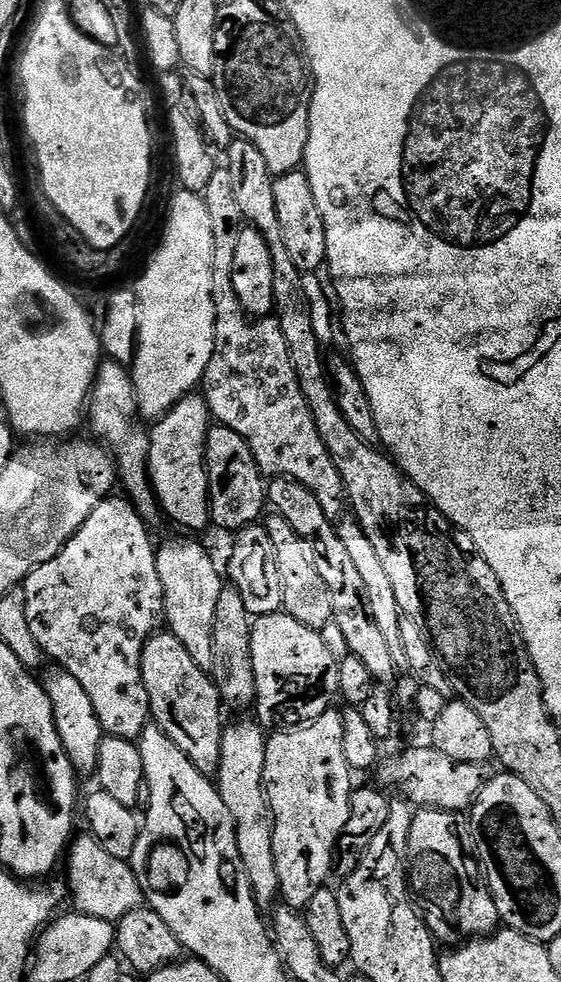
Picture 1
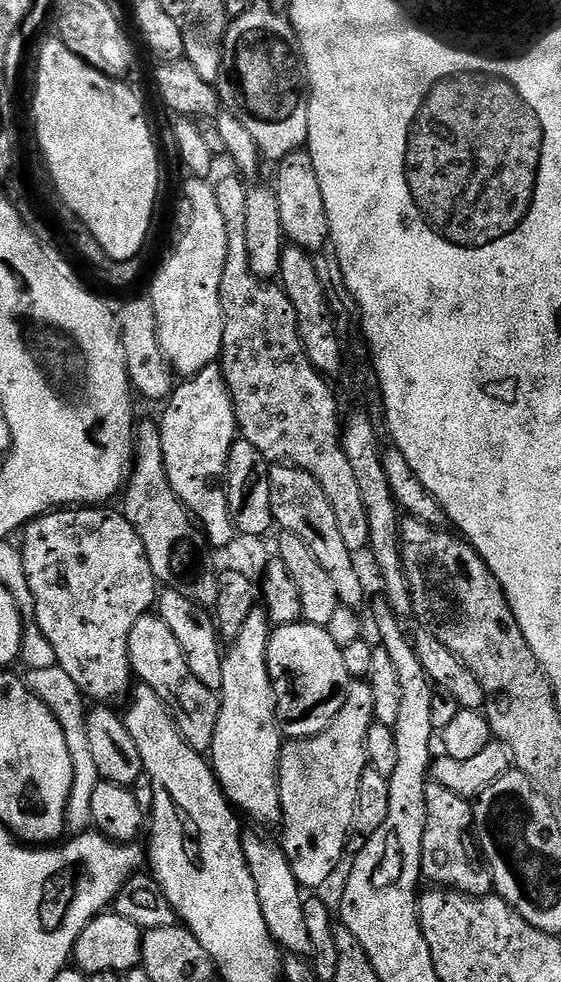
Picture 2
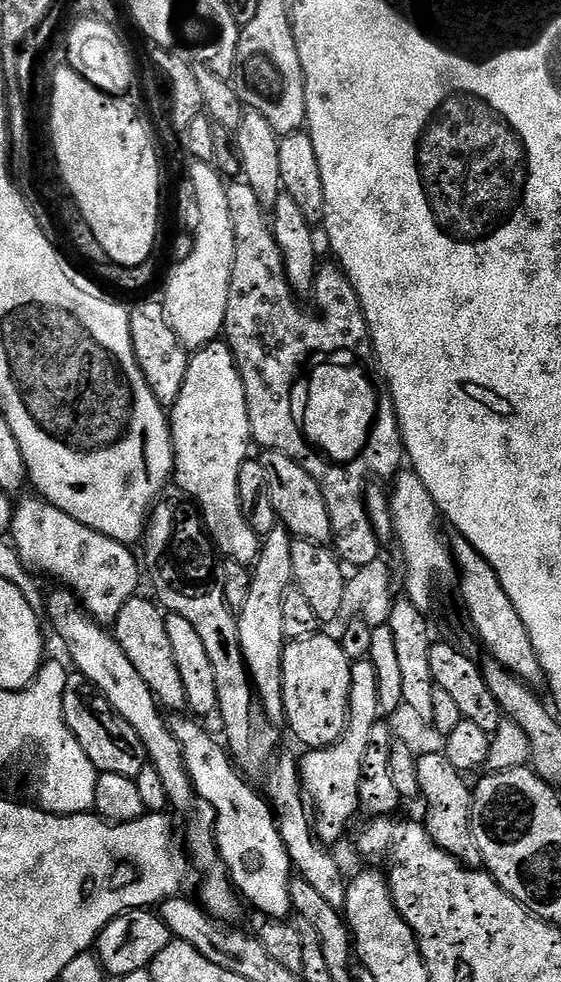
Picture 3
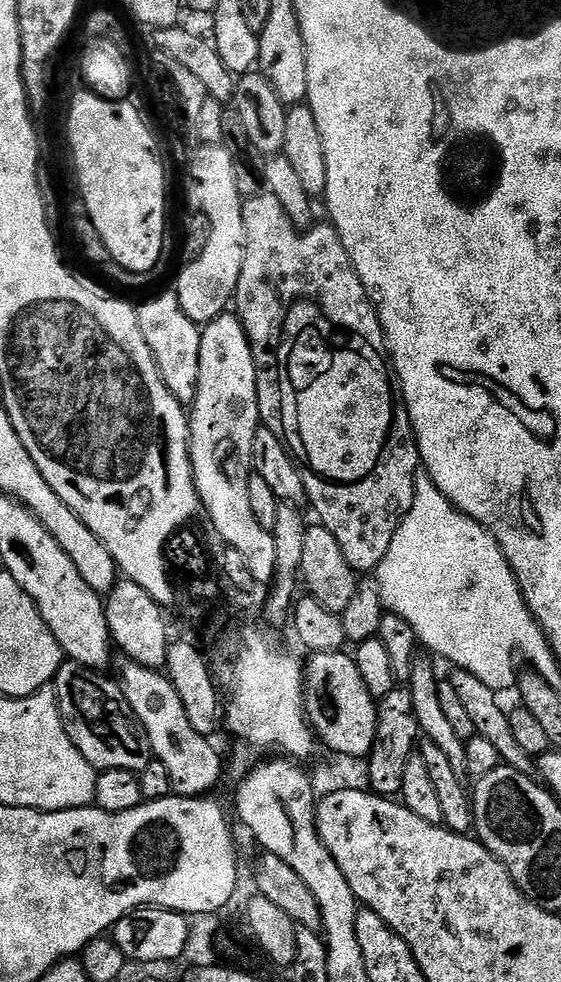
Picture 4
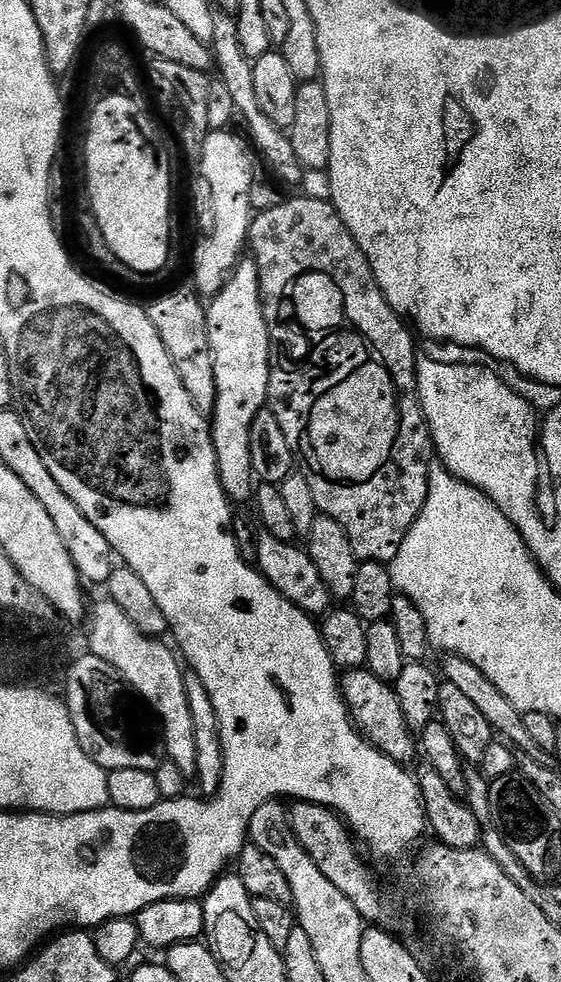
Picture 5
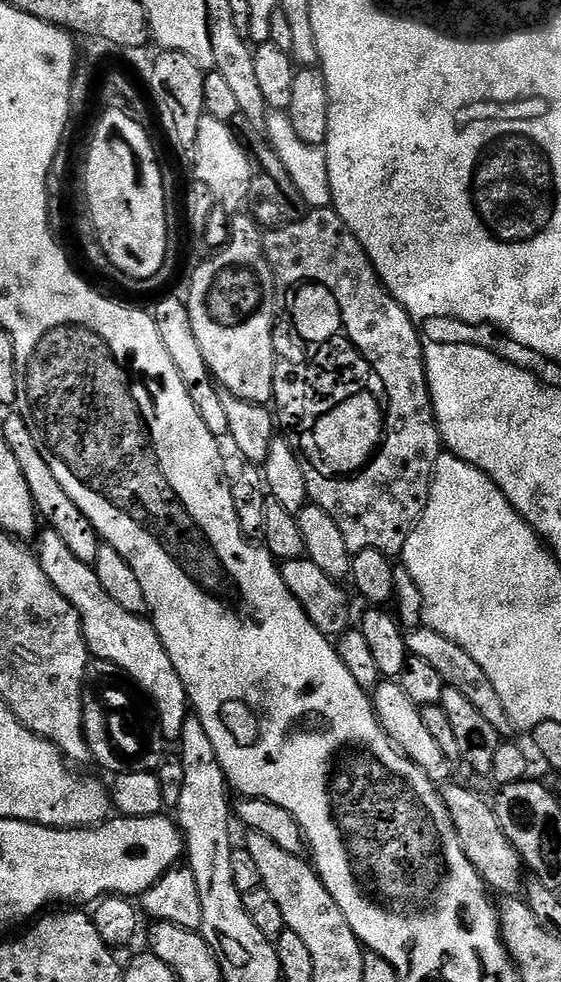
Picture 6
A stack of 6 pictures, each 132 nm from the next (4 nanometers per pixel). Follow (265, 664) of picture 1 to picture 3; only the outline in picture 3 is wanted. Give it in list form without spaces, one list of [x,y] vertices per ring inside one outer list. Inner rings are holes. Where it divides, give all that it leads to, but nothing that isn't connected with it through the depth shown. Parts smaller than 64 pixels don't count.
[[[317,634],[301,640],[285,643],[282,654],[282,698],[284,720],[288,728],[301,740],[305,749],[328,748],[344,734],[348,726],[348,703],[350,702],[350,670],[352,661],[346,658],[339,639],[335,635]]]

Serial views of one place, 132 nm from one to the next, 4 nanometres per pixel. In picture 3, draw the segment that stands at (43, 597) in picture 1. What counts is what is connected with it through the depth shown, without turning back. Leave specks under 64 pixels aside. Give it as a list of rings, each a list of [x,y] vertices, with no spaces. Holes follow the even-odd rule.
[[[31,494],[20,505],[15,505],[10,516],[10,540],[20,555],[25,569],[33,568],[36,572],[45,572],[57,580],[57,585],[63,586],[67,591],[76,595],[85,612],[101,626],[115,625],[118,614],[122,614],[122,606],[130,602],[137,595],[140,584],[140,572],[142,576],[142,564],[131,547],[118,542],[109,536],[103,536],[100,532],[90,530],[90,526],[82,526],[70,514],[55,508],[53,504],[41,498],[39,495]]]

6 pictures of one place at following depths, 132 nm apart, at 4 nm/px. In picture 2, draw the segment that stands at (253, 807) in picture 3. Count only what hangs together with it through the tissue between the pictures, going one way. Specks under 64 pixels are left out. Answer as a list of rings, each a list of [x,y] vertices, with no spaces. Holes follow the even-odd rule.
[[[245,835],[243,842],[244,857],[254,878],[254,886],[258,890],[258,902],[262,902],[262,914],[266,918],[270,934],[285,953],[307,953],[310,945],[304,921],[305,897],[302,895],[300,883],[294,878],[294,870],[290,870],[290,862],[283,847],[279,843],[271,844],[260,836]]]

